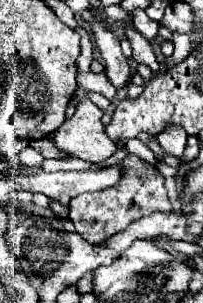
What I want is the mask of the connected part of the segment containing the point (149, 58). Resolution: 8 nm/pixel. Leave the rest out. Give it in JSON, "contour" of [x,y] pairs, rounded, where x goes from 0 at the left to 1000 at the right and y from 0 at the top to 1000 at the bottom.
{"contour":[[[635,86],[635,92],[616,99],[616,112],[626,112],[626,125],[635,125],[645,152],[655,152],[655,198],[665,198],[675,211],[734,218],[754,244],[783,244],[783,238],[793,238],[793,218],[783,218],[783,205],[773,205],[773,185],[764,185],[764,172],[754,172],[744,145],[734,145],[655,86]]]}

